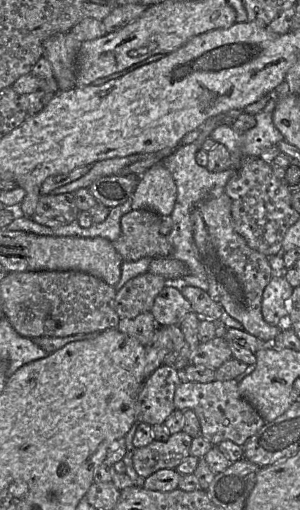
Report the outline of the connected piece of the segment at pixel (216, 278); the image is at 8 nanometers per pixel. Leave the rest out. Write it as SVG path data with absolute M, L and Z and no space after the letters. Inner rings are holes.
M225 189L202 200L191 214L193 237L203 263L210 297L220 303L235 320L242 323L244 331L273 343L281 326L268 324L262 315L264 289L273 278L268 256L252 249L236 232L232 220L232 201Z

